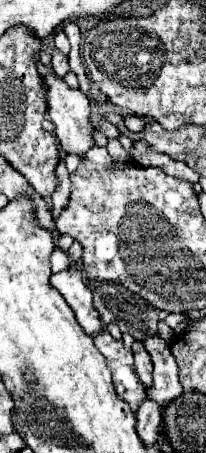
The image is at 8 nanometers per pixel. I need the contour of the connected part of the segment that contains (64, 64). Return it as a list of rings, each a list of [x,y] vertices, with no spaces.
[[[54,50],[52,52],[52,70],[56,72],[56,76],[60,76],[60,78],[64,78],[66,74],[68,74],[68,58],[64,56],[64,54],[60,54],[58,50]]]

